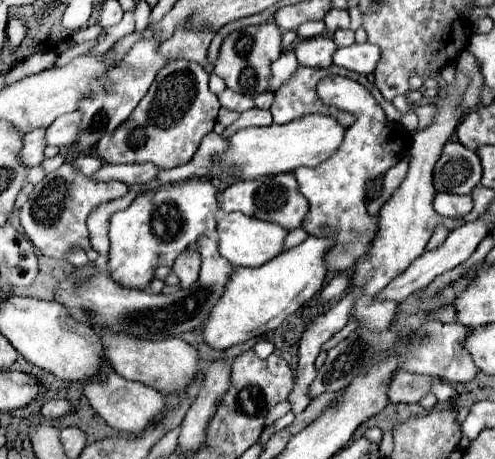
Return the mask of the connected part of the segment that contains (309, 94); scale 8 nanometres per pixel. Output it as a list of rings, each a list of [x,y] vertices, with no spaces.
[[[331,65],[331,67],[327,67],[327,69],[299,67],[299,71],[297,71],[297,73],[291,77],[291,83],[285,83],[285,85],[283,85],[279,91],[275,91],[275,101],[273,101],[273,105],[271,105],[273,123],[289,123],[289,121],[293,121],[293,119],[299,119],[299,117],[305,117],[305,115],[311,115],[311,113],[321,113],[321,115],[331,115],[331,117],[335,117],[335,119],[337,119],[341,125],[349,127],[349,125],[353,123],[353,115],[351,115],[351,113],[339,111],[339,109],[335,109],[335,107],[327,107],[327,105],[323,105],[323,103],[321,103],[321,99],[317,97],[317,91],[315,91],[317,83],[319,83],[323,77],[331,75],[331,73],[335,73],[335,75],[345,75],[345,77],[351,77],[351,79],[359,81],[363,87],[367,87],[367,89],[371,91],[371,95],[373,95],[373,97],[377,99],[377,103],[383,107],[383,111],[385,111],[385,115],[387,115],[387,119],[389,119],[389,121],[399,121],[399,119],[401,119],[401,113],[399,113],[399,111],[393,107],[393,103],[385,101],[385,97],[381,95],[381,91],[379,91],[379,89],[377,89],[373,83],[369,83],[365,75],[359,75],[359,73],[347,71],[347,69],[343,69],[343,67]]]

